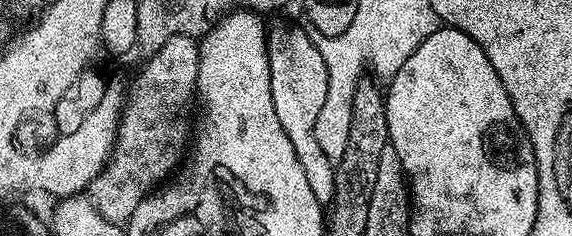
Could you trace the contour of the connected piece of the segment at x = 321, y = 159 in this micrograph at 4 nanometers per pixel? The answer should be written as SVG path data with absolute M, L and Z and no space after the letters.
M276 22L267 27L267 32L270 90L274 96L275 111L286 128L286 134L290 136L290 142L294 144L294 152L300 157L302 172L306 172L306 180L314 196L318 196L321 204L331 203L336 196L336 168L326 152L322 152L318 136L314 136L318 112L322 112L322 104L326 104L326 60L322 60L322 52L318 52L314 40L310 40L303 25L300 27L292 22Z

